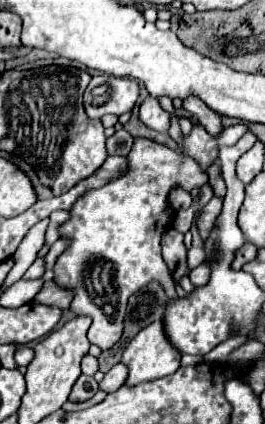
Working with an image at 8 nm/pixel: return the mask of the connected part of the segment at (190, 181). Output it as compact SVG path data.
M136 137L126 159L126 173L80 195L70 209L70 219L58 227L68 247L56 259L54 281L74 291L70 303L74 315L92 317L88 339L100 349L110 349L120 339L130 295L152 281L164 285L166 291L170 289L172 277L160 253L160 239L176 219L168 197L172 189L180 187L192 193L192 189L208 181L208 175L198 169L194 159L152 139Z

